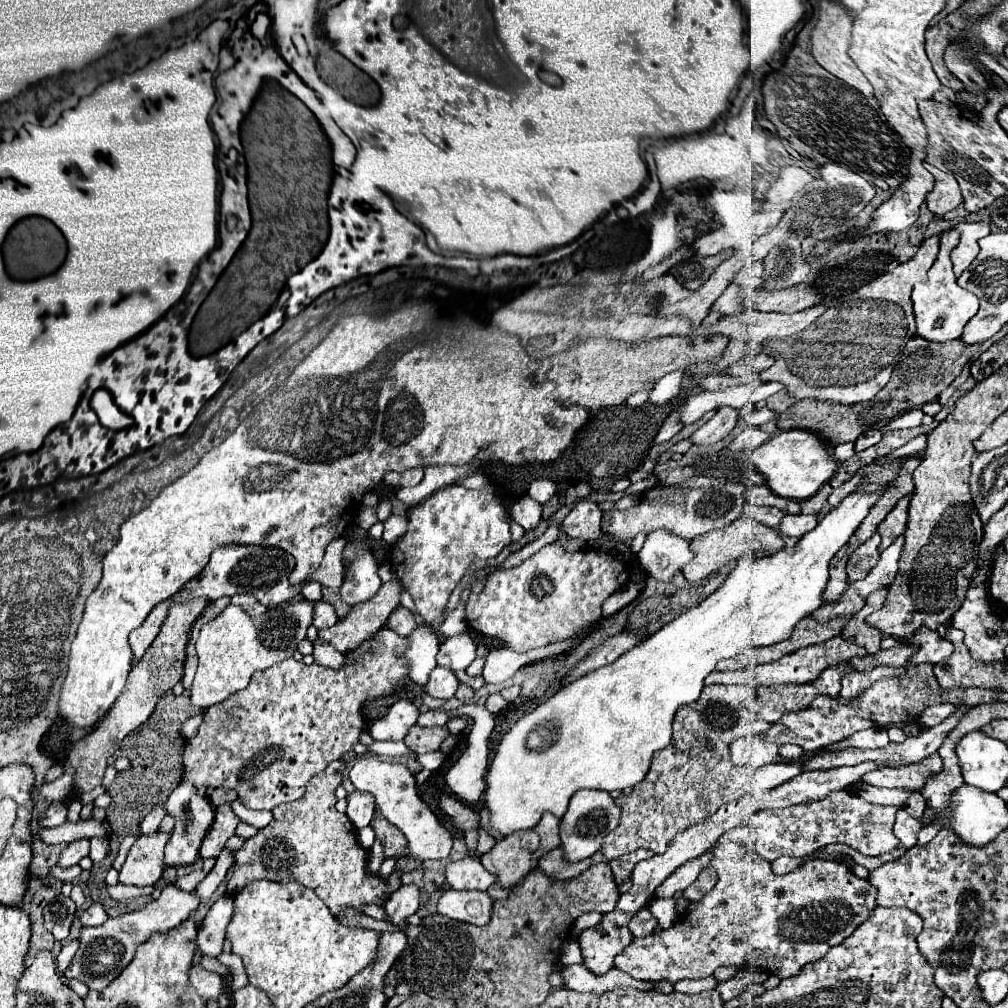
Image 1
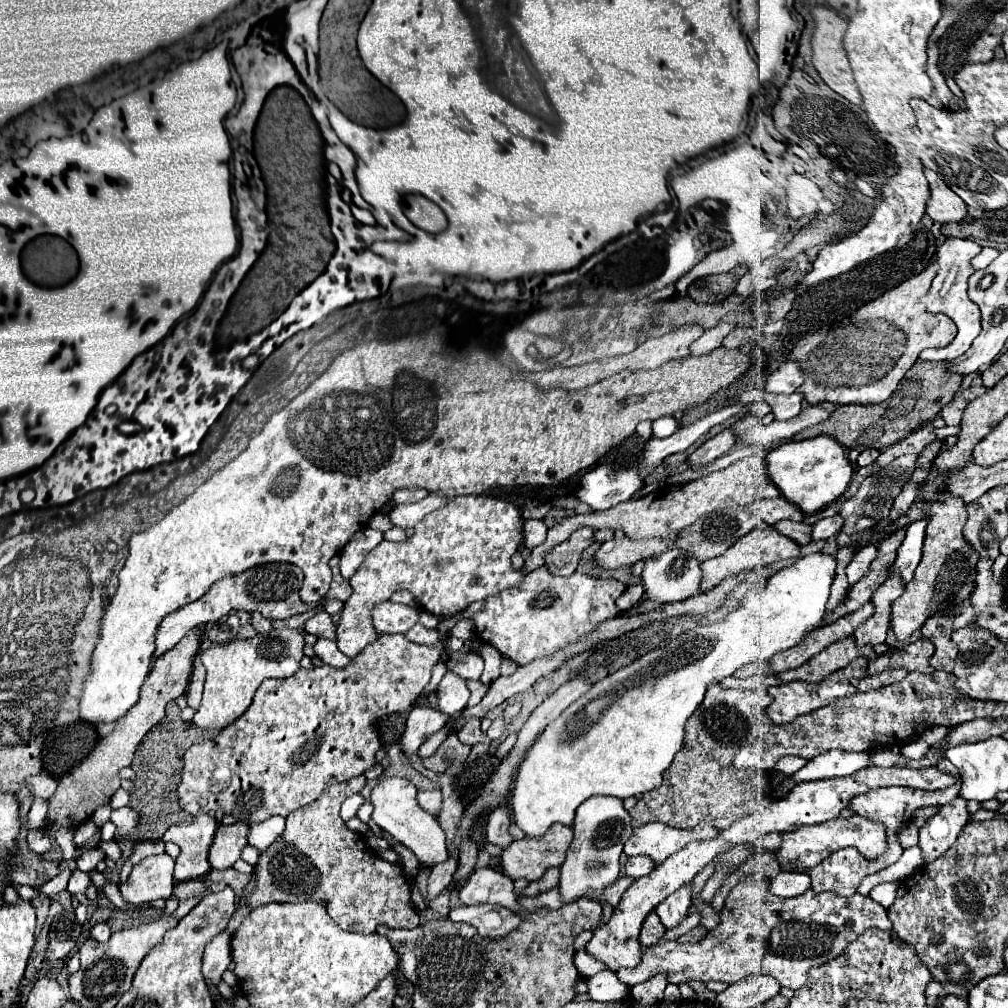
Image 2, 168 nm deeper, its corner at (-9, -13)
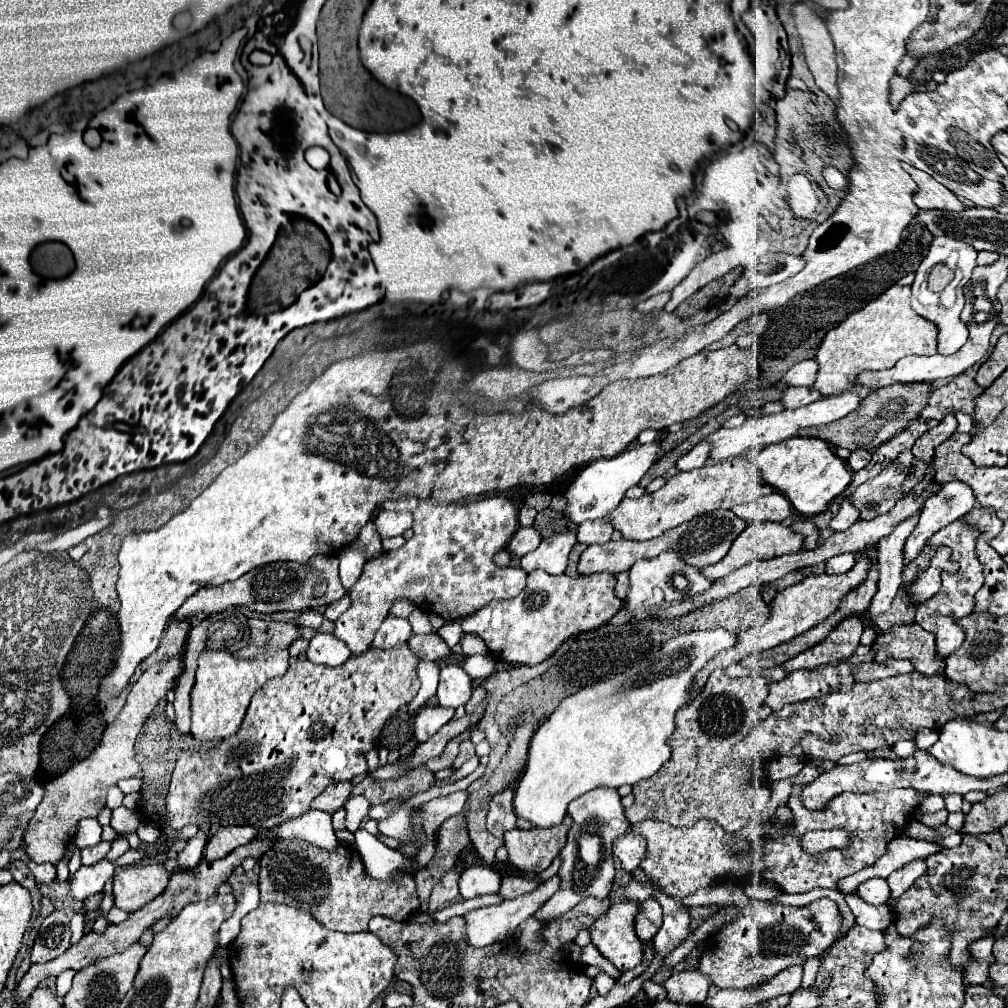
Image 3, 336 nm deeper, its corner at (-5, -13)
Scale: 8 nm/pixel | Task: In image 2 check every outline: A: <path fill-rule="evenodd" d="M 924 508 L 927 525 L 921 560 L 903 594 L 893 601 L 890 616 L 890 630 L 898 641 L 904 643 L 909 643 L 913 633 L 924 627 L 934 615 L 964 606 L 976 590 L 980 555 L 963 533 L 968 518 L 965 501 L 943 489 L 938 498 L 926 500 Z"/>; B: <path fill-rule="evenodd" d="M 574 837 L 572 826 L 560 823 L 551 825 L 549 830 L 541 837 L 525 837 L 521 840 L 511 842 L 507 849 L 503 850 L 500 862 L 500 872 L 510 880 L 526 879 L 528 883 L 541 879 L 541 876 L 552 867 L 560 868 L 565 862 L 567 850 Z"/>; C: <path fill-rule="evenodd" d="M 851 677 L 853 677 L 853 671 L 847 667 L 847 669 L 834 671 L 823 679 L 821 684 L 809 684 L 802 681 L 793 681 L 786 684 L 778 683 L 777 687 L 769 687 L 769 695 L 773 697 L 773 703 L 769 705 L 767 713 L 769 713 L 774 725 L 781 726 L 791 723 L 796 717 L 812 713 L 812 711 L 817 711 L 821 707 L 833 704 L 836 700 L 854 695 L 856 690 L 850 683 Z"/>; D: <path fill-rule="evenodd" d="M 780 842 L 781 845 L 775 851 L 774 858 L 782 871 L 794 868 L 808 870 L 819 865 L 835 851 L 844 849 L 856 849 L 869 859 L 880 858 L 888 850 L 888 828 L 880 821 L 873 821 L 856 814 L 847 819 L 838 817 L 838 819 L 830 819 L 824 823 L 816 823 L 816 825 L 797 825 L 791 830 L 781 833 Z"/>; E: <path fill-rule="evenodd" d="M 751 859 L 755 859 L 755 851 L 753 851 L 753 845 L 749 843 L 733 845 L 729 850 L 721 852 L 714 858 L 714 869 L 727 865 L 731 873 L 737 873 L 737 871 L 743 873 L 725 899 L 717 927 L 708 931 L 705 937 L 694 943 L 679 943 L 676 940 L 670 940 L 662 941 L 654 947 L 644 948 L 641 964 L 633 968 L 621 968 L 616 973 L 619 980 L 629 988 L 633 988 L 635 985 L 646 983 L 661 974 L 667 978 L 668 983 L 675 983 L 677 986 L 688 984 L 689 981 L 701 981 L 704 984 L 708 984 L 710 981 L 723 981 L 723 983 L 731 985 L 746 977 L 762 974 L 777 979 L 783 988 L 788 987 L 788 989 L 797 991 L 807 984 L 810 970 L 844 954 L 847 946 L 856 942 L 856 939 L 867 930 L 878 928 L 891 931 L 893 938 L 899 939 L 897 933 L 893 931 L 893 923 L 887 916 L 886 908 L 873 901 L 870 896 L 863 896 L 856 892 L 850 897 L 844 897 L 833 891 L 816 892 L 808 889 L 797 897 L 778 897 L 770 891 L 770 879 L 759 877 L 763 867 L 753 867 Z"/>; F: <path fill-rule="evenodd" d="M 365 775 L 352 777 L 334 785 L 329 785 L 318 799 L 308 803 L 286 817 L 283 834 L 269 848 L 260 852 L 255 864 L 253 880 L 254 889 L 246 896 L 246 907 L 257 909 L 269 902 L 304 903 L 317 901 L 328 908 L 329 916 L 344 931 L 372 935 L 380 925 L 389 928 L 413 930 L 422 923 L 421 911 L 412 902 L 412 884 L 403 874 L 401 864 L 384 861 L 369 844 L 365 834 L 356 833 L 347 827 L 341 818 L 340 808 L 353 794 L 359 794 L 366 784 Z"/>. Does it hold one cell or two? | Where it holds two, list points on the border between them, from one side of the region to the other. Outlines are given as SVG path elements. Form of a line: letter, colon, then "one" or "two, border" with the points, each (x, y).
A: one
B: one
C: one
D: one
E: one
F: one

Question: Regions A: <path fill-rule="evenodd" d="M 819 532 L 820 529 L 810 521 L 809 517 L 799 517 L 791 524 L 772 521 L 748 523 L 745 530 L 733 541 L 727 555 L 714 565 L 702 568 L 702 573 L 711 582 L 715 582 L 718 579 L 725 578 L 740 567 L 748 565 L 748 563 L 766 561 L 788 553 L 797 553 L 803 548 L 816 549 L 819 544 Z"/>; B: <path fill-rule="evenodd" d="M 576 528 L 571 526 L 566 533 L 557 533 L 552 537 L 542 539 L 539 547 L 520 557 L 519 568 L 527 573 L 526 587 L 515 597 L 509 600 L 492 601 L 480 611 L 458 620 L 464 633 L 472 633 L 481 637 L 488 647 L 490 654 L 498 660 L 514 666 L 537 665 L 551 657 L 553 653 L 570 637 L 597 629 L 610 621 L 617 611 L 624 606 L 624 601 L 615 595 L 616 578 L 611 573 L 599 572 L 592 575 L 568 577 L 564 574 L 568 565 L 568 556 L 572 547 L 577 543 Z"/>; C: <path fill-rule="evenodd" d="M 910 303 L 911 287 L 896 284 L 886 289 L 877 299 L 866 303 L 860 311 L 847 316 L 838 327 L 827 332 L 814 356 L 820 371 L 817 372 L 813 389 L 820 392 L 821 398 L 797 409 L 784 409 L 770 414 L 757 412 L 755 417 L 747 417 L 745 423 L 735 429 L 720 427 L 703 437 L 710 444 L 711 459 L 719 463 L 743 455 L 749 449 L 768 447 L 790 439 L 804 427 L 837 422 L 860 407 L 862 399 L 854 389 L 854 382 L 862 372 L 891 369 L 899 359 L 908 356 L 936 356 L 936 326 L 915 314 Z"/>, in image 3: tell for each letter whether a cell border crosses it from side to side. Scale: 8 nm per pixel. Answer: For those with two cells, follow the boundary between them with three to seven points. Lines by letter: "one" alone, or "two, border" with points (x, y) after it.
A: two, border (789, 524), (792, 530), (795, 530), (802, 536), (804, 547)
B: two, border (527, 574), (537, 568), (541, 568), (553, 575), (563, 574)
C: two, border (853, 388), (842, 390), (837, 394), (821, 396)

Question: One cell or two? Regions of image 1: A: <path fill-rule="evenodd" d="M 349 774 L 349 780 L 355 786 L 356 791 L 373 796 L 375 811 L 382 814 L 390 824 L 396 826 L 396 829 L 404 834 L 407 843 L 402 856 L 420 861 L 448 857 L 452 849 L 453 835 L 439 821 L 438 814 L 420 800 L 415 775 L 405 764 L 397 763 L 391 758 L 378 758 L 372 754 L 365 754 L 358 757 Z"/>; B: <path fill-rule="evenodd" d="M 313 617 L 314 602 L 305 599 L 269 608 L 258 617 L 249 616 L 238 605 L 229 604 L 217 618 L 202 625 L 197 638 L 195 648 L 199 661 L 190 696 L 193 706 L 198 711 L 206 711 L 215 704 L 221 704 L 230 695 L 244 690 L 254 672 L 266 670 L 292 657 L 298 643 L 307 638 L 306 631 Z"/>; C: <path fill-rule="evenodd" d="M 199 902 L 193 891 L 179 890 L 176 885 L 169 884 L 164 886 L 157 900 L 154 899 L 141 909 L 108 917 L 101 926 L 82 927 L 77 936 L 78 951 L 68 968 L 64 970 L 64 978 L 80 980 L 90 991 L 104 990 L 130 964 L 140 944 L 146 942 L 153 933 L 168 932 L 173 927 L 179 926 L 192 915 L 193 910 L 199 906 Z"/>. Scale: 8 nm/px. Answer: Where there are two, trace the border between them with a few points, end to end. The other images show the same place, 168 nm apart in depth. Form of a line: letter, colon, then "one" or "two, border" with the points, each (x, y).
A: one
B: one
C: one

